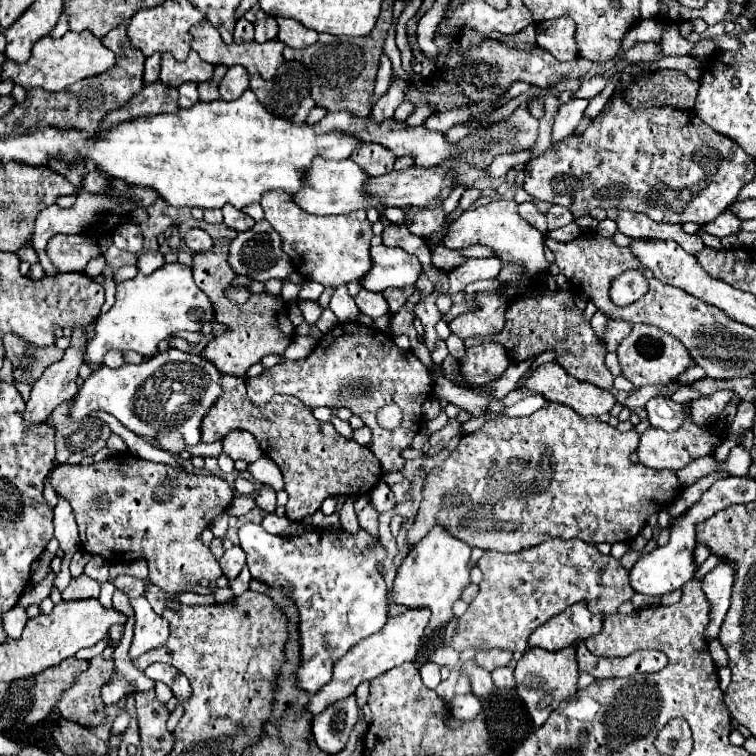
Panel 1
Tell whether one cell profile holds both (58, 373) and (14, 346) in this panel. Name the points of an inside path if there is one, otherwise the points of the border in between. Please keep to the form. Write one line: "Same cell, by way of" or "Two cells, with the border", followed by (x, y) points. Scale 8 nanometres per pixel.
Two cells, with the border (32, 386), (49, 366), (63, 358), (64, 351)

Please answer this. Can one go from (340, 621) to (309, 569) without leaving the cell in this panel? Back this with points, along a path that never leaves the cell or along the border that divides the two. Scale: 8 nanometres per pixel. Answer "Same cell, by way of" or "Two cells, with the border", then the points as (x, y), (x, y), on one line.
Same cell, by way of (333, 600), (313, 577)

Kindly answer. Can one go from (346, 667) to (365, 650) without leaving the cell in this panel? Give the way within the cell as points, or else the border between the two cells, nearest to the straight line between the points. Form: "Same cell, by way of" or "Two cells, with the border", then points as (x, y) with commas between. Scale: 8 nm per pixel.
Same cell, by way of (353, 658)

